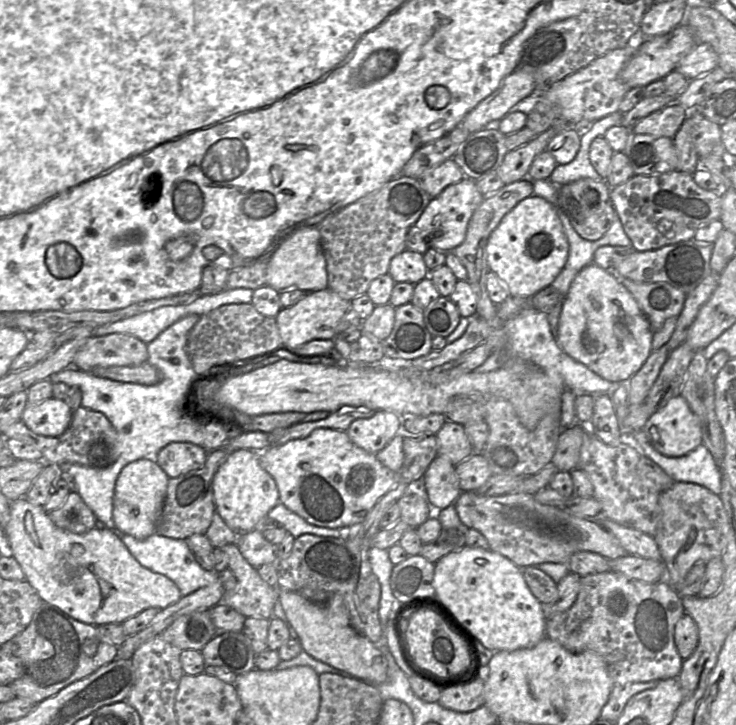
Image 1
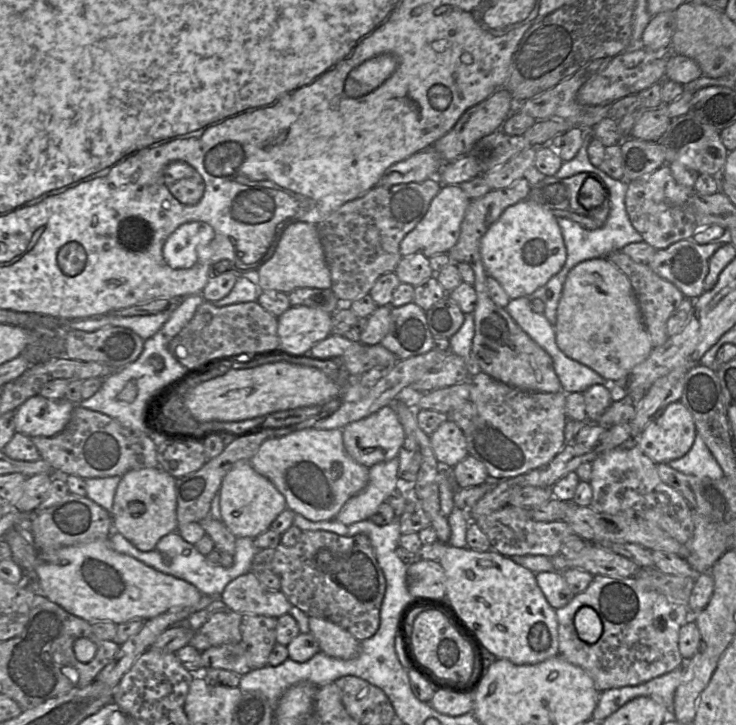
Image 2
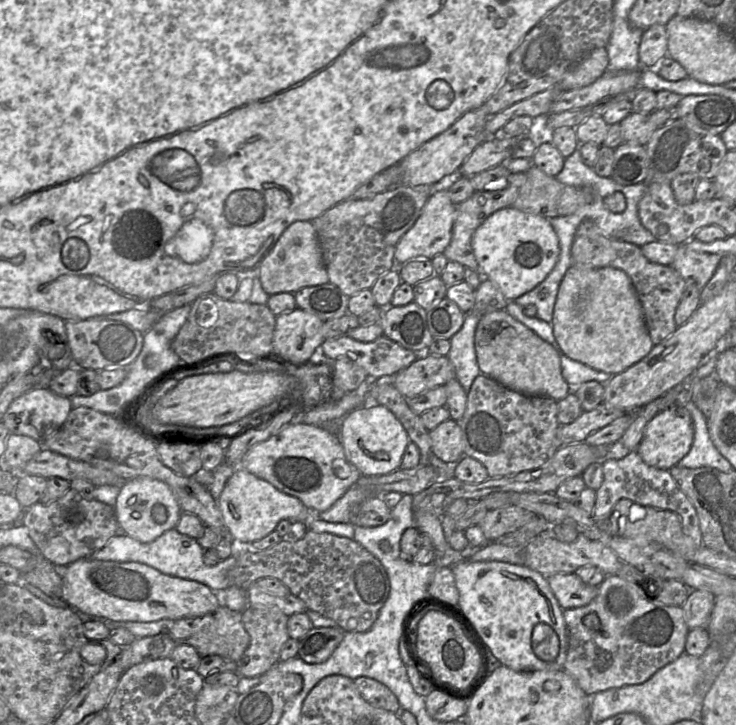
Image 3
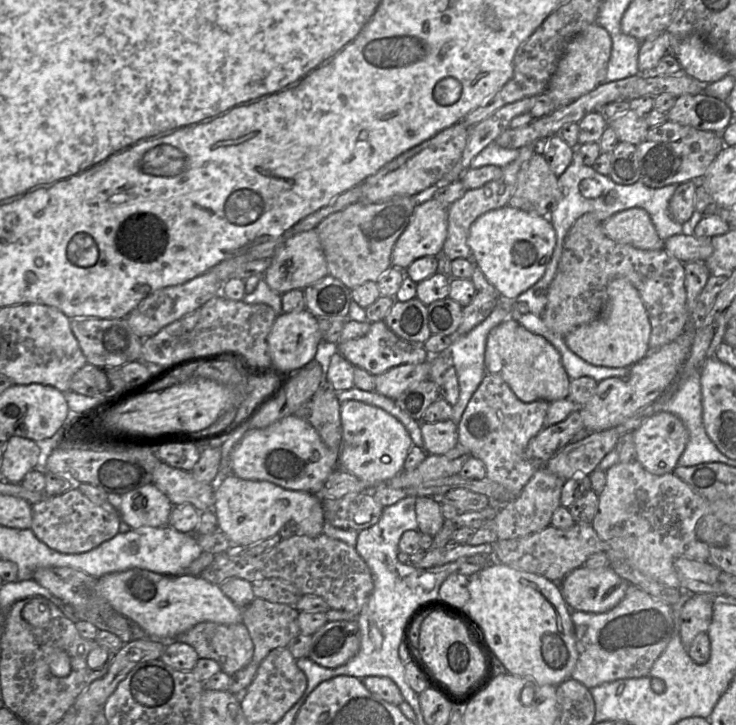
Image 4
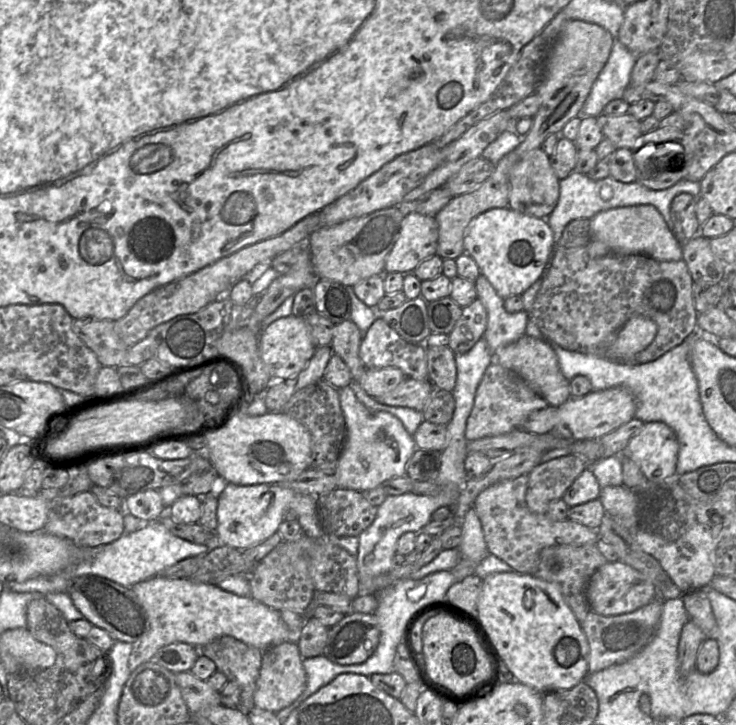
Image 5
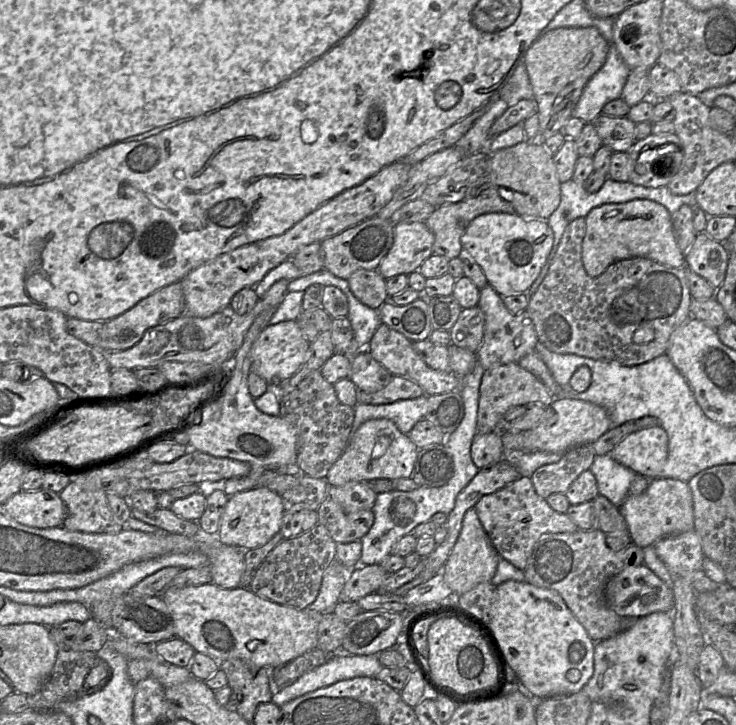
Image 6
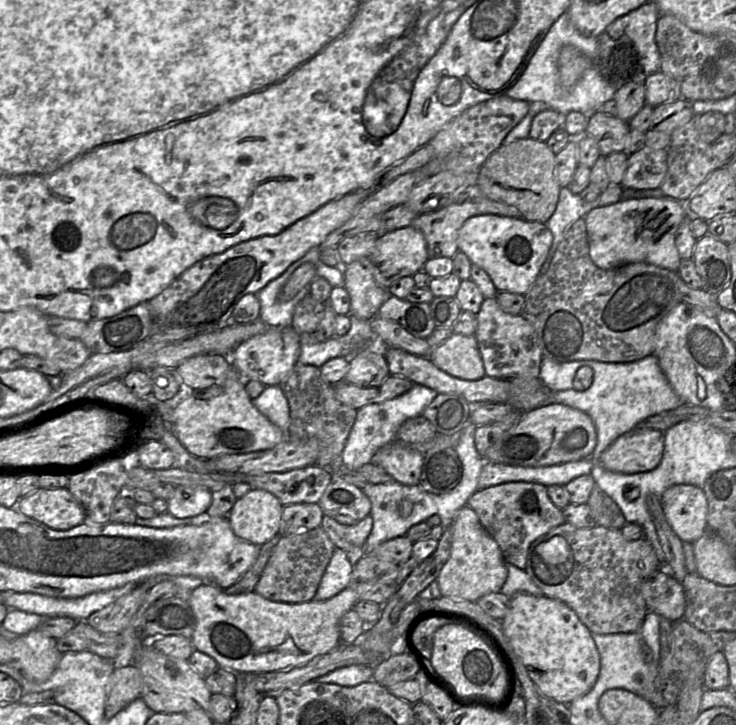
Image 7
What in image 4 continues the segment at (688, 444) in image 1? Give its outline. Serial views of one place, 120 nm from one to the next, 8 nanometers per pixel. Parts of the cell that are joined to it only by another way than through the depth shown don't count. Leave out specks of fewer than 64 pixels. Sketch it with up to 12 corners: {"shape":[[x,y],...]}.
{"shape":[[657,412],[633,432],[636,460],[651,474],[672,473],[688,430]]}

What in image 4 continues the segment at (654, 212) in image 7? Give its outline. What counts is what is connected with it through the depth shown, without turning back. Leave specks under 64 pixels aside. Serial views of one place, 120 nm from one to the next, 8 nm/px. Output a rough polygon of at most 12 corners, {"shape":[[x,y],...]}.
{"shape":[[642,208],[603,222],[605,234],[642,250],[662,250],[662,240]]}

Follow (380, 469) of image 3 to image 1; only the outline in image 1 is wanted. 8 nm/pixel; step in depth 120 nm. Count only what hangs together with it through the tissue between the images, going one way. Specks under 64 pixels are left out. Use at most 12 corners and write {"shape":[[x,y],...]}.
{"shape":[[378,410],[353,421],[347,434],[376,455],[398,433],[403,419]]}

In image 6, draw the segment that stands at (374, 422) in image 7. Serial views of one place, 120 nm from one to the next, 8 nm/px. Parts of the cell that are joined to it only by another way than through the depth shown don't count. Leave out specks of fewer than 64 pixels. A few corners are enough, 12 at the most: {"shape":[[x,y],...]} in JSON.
{"shape":[[427,395],[389,404],[357,403],[350,438],[362,423],[391,420],[408,435],[424,419]]}

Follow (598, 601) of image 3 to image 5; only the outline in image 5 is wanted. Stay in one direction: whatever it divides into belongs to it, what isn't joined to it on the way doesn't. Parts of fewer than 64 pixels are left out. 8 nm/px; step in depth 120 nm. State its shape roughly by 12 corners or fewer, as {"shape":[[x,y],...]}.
{"shape":[[659,595],[626,614],[590,611],[580,626],[589,674],[623,663],[654,637]]}

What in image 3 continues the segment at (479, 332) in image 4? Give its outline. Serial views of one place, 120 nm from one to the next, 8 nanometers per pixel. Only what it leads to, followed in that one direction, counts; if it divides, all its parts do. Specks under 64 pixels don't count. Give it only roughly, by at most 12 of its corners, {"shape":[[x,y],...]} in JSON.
{"shape":[[467,313],[447,355],[466,393],[481,373],[475,332],[482,315]]}

